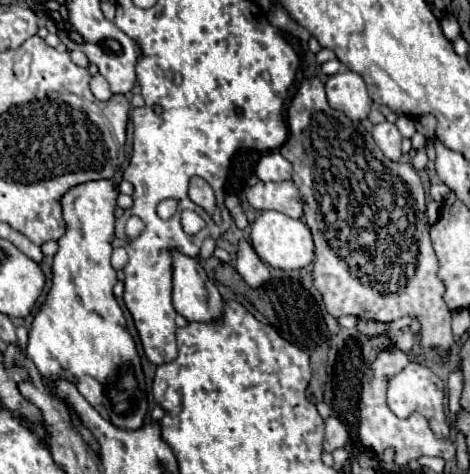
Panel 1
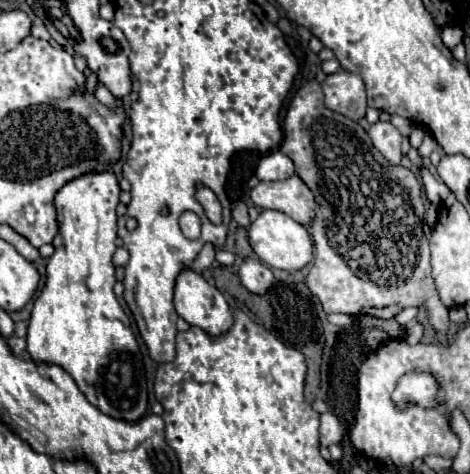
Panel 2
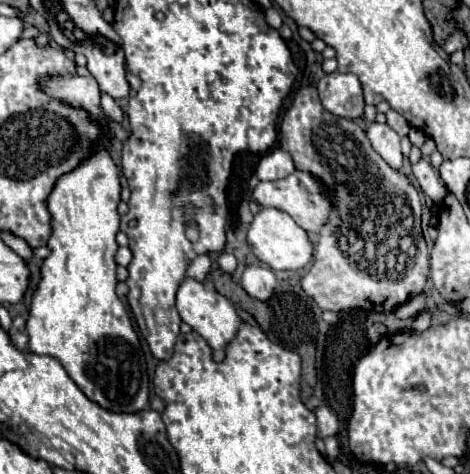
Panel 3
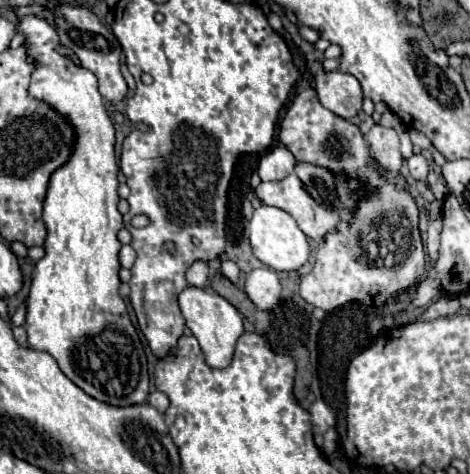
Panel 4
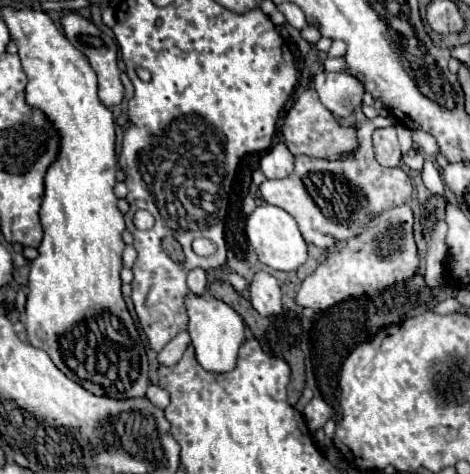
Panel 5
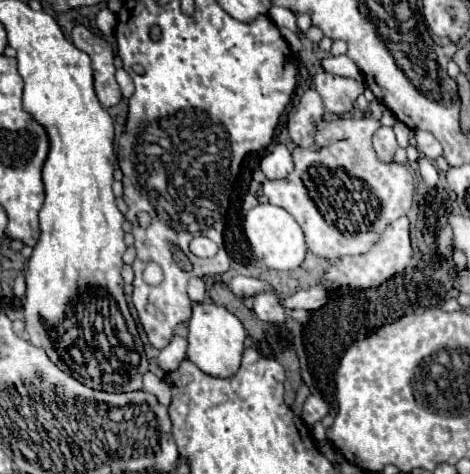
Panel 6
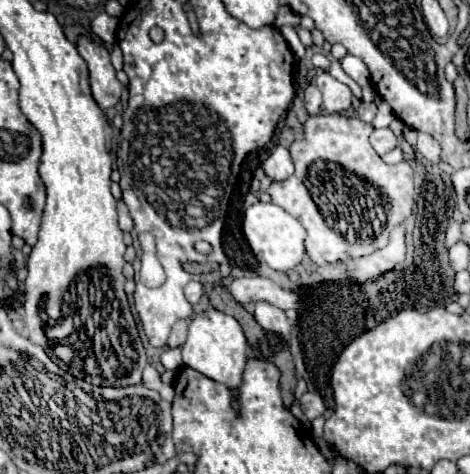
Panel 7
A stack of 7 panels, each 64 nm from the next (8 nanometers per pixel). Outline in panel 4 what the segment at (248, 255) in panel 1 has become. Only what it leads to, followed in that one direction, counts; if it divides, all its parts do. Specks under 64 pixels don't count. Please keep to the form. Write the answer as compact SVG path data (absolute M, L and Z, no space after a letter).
M256 268L246 274L246 286L244 286L248 298L260 308L270 310L280 300L280 280L278 274L270 268Z

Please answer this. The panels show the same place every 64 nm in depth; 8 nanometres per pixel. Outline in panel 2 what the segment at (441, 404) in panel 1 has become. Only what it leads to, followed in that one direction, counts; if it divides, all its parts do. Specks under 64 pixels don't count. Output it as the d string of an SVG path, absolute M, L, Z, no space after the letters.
M408 372L398 380L392 392L392 400L396 408L406 408L408 404L416 404L422 408L436 408L438 388L440 384L430 372Z

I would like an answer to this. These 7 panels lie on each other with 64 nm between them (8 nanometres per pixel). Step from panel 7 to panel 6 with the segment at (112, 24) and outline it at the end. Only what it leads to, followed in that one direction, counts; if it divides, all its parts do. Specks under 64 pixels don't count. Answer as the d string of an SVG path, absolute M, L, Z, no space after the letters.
M102 9L96 17L97 28L106 36L111 37L114 34L114 27L117 24L117 18L109 9Z

